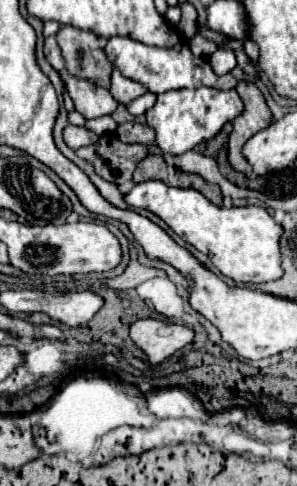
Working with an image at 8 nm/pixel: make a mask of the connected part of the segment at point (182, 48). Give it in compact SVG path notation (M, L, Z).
M110 37L108 45L106 45L106 53L108 59L112 61L114 67L118 67L122 71L122 75L126 75L132 81L138 81L142 85L148 87L150 93L158 95L164 91L174 91L174 89L196 89L196 87L214 87L214 89L234 89L236 87L236 79L232 77L232 73L226 75L216 75L212 71L212 67L208 65L208 59L196 57L190 51L188 41L180 41L170 49L162 49L162 47L150 47L144 45L140 41L134 41L130 37Z

